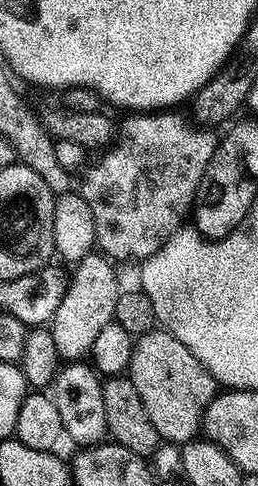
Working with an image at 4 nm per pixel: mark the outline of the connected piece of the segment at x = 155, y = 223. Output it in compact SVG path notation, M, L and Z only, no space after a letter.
M133 111L125 115L121 125L119 121L116 126L113 149L106 148L105 158L94 169L86 168L80 174L81 197L85 199L89 193L97 193L97 205L105 201L105 205L94 213L95 217L117 217L117 255L114 262L143 262L174 240L172 237L176 235L177 228L184 223L185 217L187 221L190 216L207 163L211 163L211 155L215 155L218 134L204 129L209 128L204 124L196 125L191 118L175 112L179 111Z

